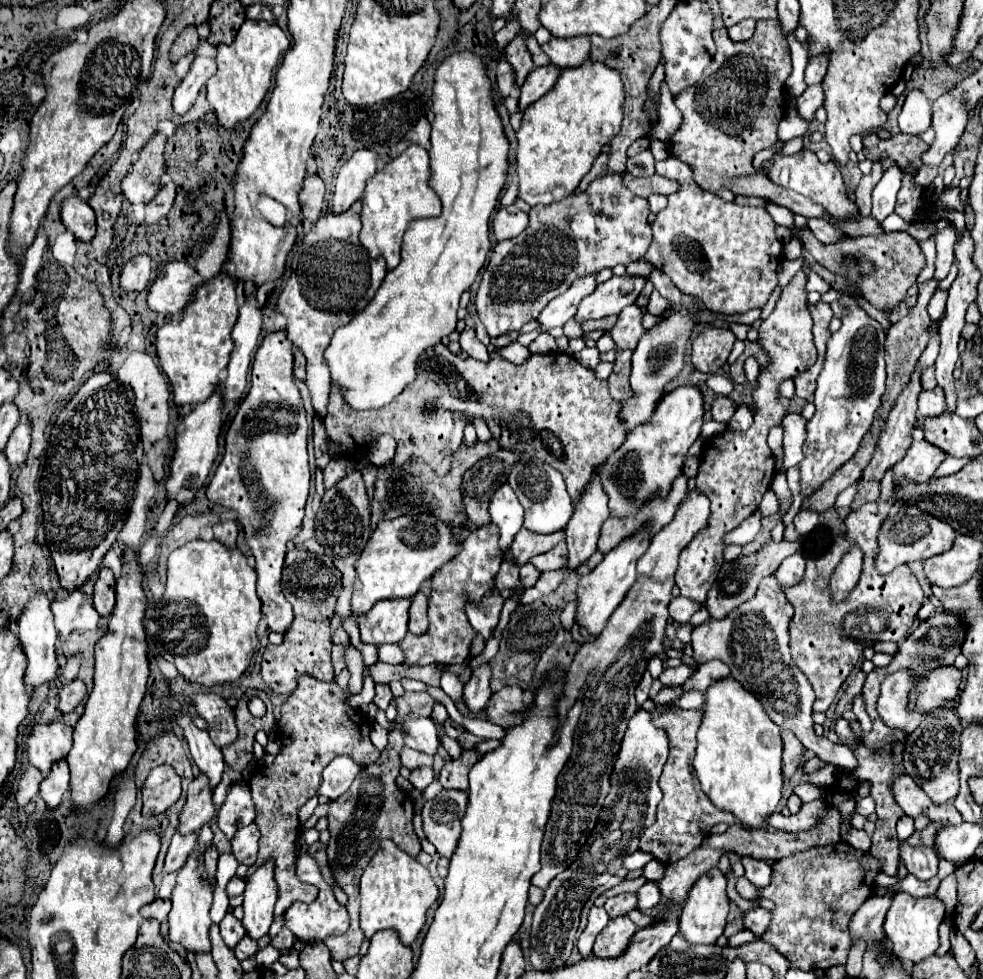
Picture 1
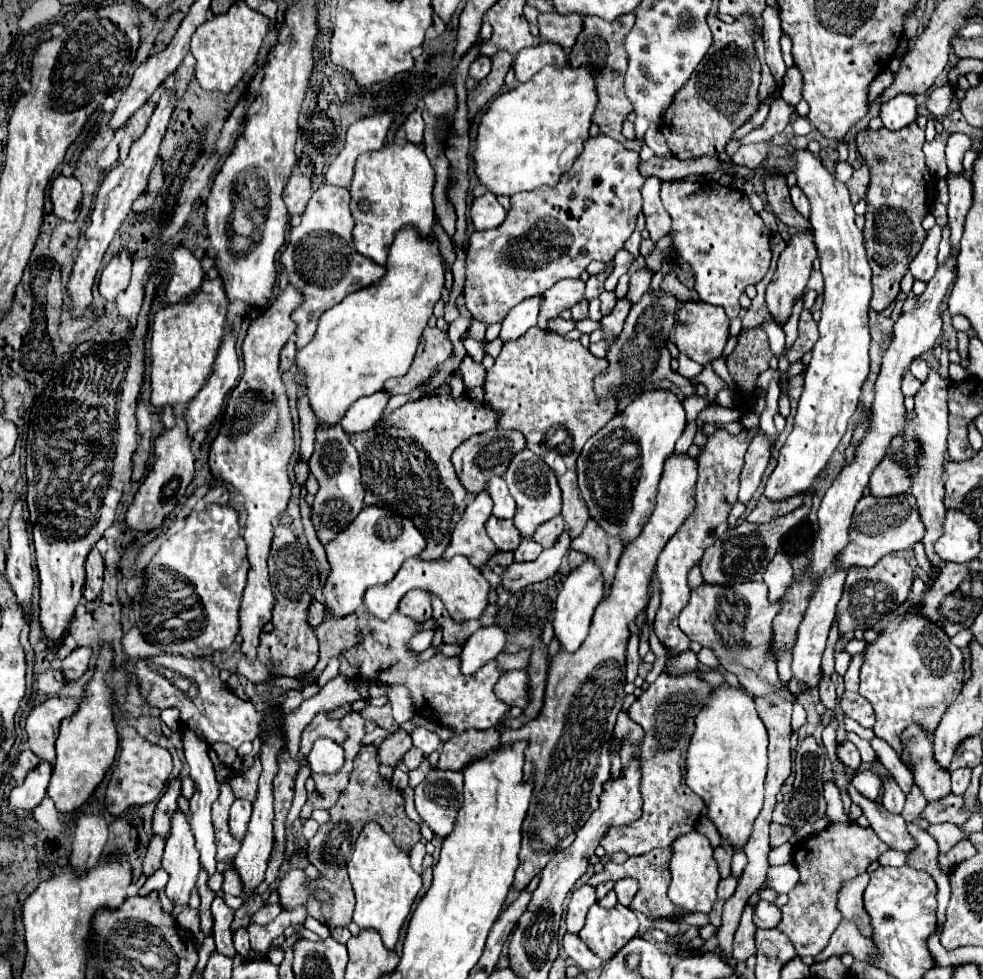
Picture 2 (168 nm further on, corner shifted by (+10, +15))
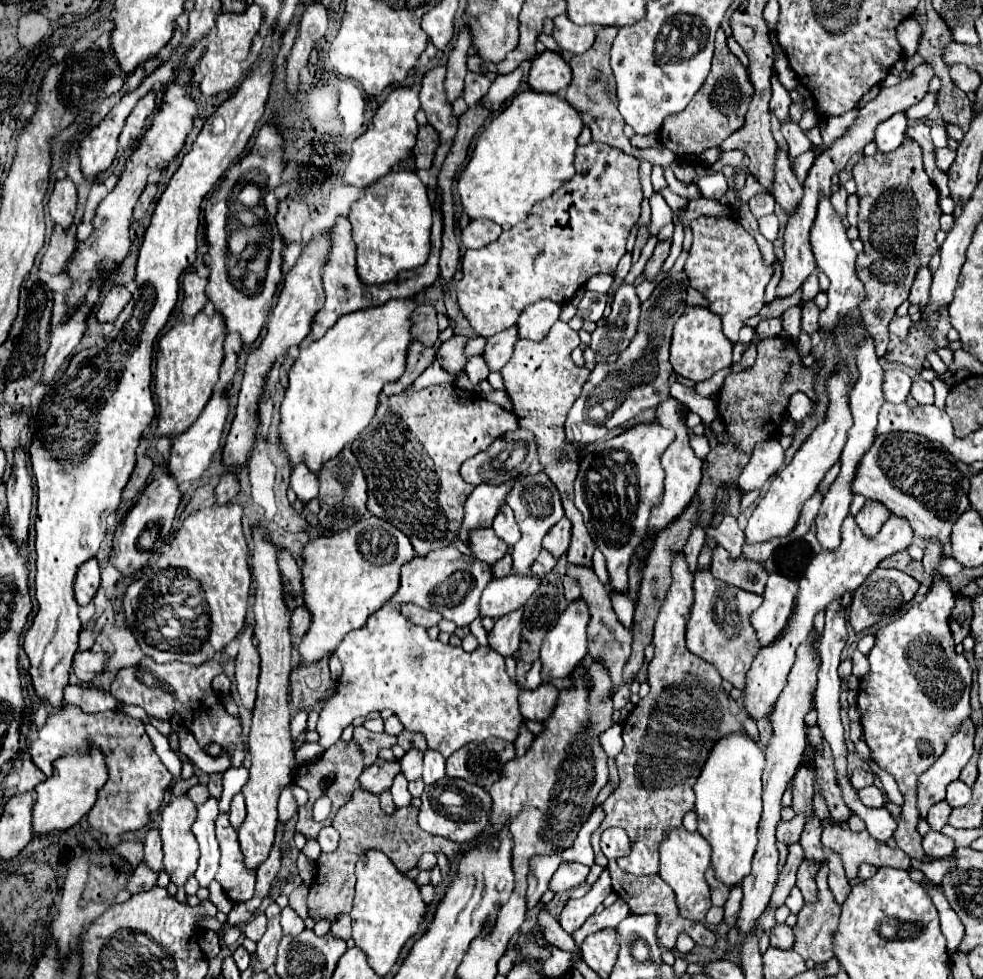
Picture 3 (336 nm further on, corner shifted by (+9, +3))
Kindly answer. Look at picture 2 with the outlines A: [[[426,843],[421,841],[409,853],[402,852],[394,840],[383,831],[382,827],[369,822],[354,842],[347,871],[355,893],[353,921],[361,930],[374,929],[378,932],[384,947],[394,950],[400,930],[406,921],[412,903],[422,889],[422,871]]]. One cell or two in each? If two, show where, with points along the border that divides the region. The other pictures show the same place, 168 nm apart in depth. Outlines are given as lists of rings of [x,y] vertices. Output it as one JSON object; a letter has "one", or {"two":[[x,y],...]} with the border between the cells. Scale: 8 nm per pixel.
{"A":{"two":[[409,853],[410,866],[420,876]]}}

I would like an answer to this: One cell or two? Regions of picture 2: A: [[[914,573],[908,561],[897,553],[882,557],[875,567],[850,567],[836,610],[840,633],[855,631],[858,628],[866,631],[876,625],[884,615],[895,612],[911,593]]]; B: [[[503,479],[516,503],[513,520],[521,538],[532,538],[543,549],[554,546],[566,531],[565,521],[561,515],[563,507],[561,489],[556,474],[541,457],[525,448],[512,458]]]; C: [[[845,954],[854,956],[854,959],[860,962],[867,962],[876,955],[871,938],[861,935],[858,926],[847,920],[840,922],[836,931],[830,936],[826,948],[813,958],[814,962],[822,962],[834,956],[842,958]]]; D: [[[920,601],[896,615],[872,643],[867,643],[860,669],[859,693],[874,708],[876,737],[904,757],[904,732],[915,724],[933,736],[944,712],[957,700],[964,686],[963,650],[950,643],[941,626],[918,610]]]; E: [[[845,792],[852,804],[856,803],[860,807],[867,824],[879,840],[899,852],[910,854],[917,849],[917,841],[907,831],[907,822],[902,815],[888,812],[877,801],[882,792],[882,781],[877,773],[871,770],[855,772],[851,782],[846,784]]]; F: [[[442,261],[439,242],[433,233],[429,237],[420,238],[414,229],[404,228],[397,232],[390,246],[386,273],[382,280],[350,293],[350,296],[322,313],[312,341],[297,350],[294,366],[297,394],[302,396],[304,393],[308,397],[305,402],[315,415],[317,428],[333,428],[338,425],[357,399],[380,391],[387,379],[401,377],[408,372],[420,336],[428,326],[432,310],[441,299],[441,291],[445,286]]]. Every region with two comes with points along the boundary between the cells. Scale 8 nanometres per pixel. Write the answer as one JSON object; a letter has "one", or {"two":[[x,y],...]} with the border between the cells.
{"A":"one","B":{"two":[[560,514],[549,518],[539,525],[533,532],[532,537]]},"C":"one","D":"one","E":{"two":[[852,781],[853,786],[864,796],[876,800]]},"F":"one"}

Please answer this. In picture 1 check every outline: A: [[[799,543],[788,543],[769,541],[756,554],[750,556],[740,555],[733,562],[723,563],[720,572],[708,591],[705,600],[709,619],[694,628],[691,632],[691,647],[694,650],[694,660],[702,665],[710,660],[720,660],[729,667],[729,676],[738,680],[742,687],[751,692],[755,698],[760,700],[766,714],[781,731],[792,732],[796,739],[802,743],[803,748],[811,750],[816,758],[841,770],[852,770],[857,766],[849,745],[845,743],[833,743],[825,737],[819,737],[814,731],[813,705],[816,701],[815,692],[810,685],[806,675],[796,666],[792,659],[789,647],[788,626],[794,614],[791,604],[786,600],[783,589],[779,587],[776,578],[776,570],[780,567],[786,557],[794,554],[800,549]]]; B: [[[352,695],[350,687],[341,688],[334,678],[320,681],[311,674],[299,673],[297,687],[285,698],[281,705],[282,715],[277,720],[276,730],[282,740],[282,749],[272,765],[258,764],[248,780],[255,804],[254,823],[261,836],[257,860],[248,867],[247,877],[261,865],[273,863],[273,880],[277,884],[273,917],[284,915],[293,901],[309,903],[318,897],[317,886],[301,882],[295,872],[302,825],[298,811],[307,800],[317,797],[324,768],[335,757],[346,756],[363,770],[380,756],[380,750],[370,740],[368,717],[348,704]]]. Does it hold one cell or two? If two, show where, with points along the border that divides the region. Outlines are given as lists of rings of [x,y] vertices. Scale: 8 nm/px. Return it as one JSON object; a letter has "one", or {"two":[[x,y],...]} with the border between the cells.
{"A":{"two":[[774,574],[767,575],[760,582],[752,597],[734,607],[721,619],[709,618]]},"B":"one"}

